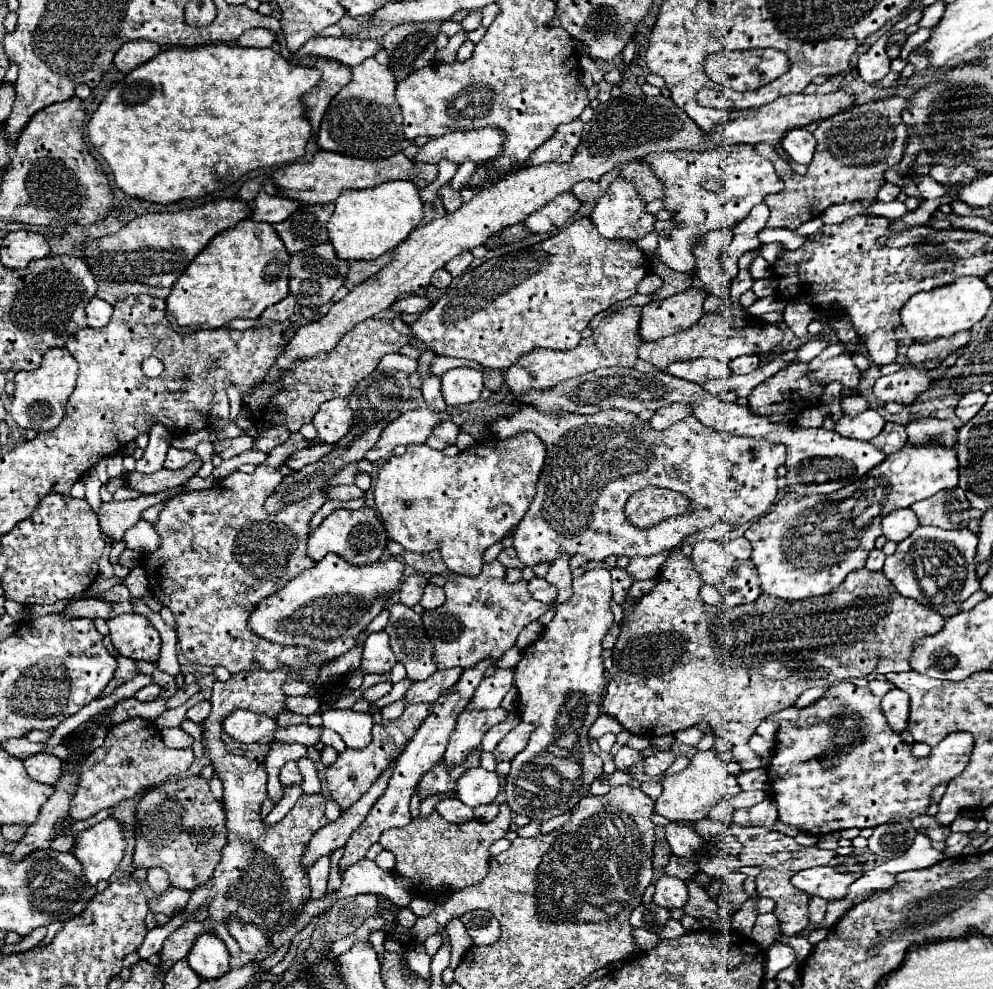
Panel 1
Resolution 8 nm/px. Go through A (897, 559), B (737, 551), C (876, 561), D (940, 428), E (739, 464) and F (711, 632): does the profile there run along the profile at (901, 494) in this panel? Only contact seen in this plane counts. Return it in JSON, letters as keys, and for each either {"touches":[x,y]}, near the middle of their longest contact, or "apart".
{"A":"apart","B":{"touches":[750,544]},"C":{"touches":[868,557]},"D":{"touches":[931,443]},"E":{"touches":[763,514]},"F":{"touches":[777,597]}}

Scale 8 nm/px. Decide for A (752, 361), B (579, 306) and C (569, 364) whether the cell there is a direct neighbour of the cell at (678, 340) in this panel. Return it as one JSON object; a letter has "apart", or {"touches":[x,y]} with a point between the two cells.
{"A":{"touches":[744,354]},"B":"apart","C":{"touches":[637,349]}}

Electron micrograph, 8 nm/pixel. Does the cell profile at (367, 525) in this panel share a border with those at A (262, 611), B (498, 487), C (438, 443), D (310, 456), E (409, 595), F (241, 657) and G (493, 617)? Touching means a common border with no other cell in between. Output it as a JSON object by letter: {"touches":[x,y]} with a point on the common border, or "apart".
{"A":{"touches":[346,559]},"B":{"touches":[385,528]},"C":"apart","D":"apart","E":"apart","F":{"touches":[306,548]},"G":"apart"}

